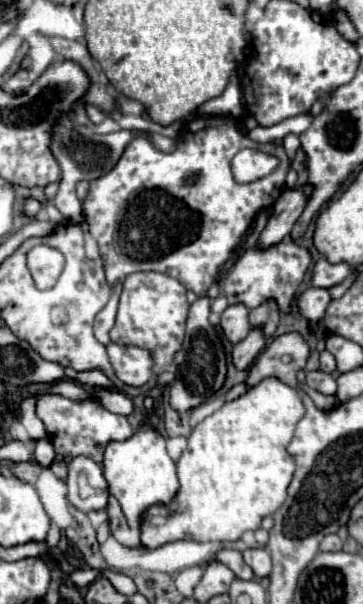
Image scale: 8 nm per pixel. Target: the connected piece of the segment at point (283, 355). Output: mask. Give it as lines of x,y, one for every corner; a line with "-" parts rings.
291,332
275,338
267,350
257,358
257,362
249,368
249,376
245,380
247,388
257,386
263,378
277,378
285,382
291,388
297,388
297,370
305,368
305,362
309,358
309,346
307,342

